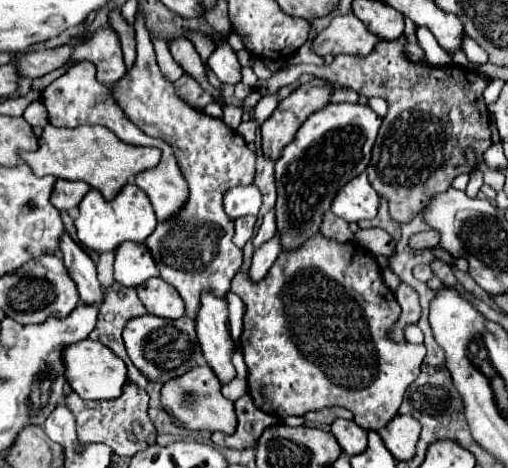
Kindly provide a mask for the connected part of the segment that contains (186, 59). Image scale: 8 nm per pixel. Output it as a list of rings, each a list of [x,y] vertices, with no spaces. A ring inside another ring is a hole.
[[[178,38],[178,40],[170,42],[170,52],[172,52],[174,60],[184,68],[186,74],[190,74],[194,80],[198,80],[204,90],[210,90],[218,102],[224,103],[220,92],[218,92],[214,86],[208,84],[208,80],[206,80],[206,70],[204,70],[204,64],[202,64],[202,60],[200,60],[200,54],[196,52],[196,48],[194,48],[194,44],[192,44],[190,40]]]

